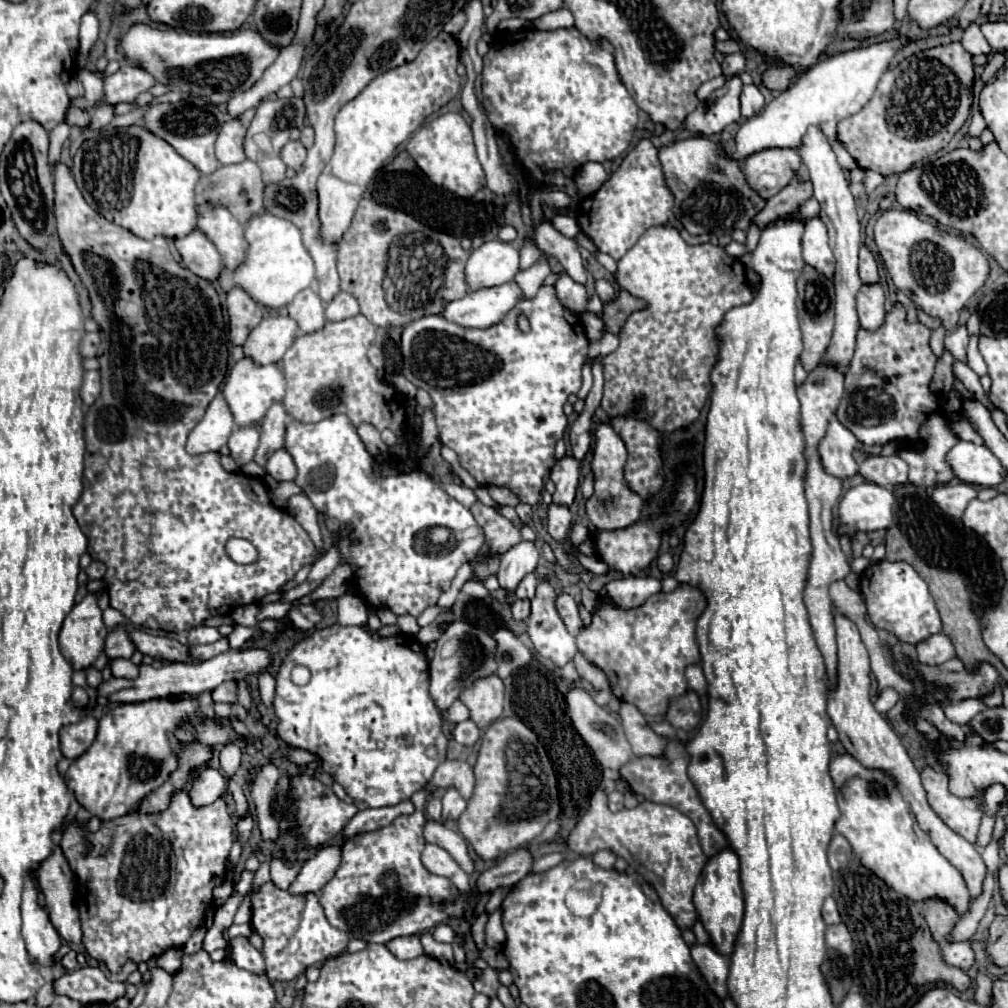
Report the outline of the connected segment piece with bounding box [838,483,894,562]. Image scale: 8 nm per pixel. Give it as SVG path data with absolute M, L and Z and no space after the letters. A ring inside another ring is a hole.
M860 483L852 487L838 507L840 544L851 562L851 536L860 531L878 531L890 527L894 493L876 483Z

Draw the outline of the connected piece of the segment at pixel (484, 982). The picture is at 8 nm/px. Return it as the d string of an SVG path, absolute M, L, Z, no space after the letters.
M486 967L486 969L482 971L482 975L478 975L478 977L474 979L474 989L476 989L478 993L488 995L488 997L496 997L498 987L500 987L500 983L498 983L498 973L496 973L494 969L490 969L490 967Z

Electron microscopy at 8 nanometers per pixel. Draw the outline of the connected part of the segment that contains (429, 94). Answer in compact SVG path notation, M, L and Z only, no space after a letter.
M442 31L420 51L412 63L378 75L358 97L340 109L334 125L336 149L318 177L318 217L322 243L340 243L342 235L350 229L354 211L358 209L358 203L376 171L396 151L396 147L426 121L430 113L436 113L458 93L458 53L458 41Z

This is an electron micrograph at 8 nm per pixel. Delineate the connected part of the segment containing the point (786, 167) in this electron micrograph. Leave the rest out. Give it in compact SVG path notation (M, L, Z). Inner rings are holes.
M766 149L750 155L742 165L750 187L754 187L760 193L764 191L766 199L776 195L782 187L786 187L790 179L794 179L794 175L800 171L800 167L802 159L794 149ZM764 173L770 173L770 189L758 183L760 175Z

